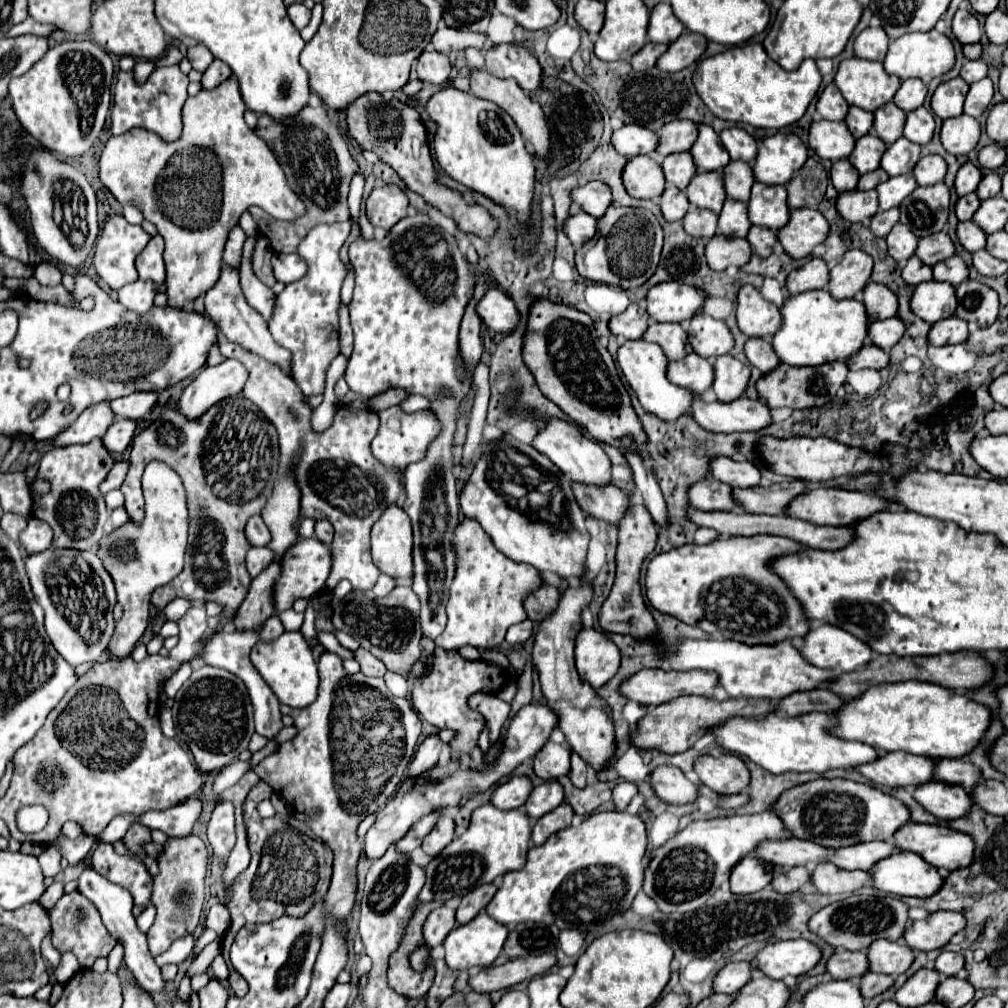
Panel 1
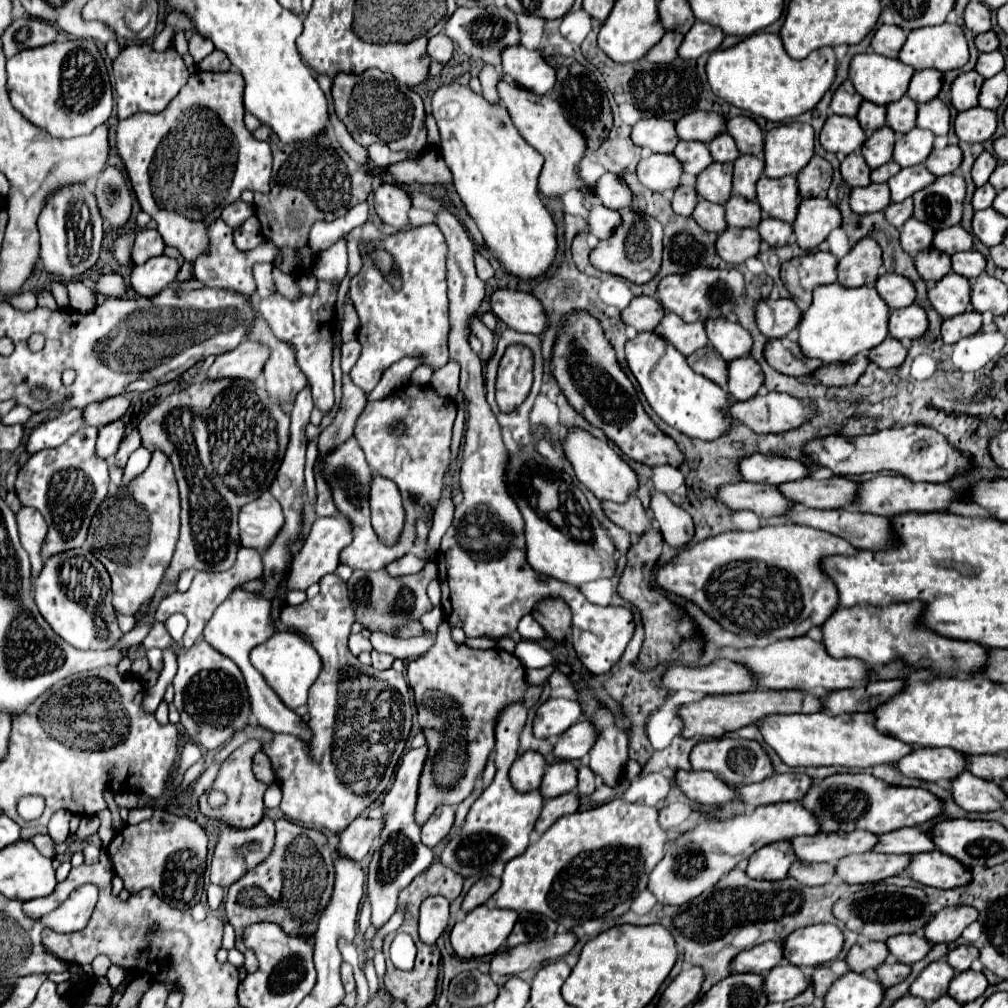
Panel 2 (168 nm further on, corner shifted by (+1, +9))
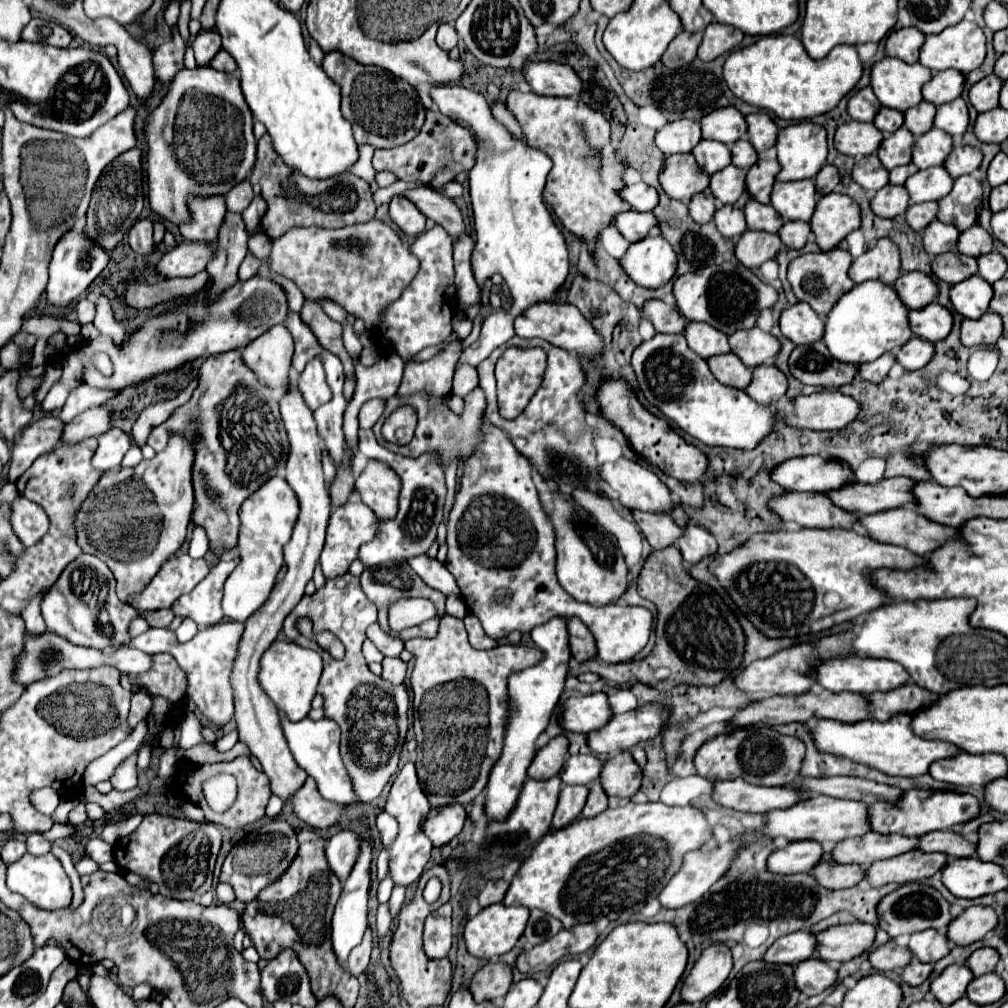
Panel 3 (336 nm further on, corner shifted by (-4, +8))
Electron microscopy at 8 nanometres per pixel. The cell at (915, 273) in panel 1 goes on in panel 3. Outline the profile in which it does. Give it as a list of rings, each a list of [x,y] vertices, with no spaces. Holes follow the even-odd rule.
[[[945,252],[933,258],[933,272],[939,280],[957,284],[977,274],[977,258],[965,256],[961,252]]]

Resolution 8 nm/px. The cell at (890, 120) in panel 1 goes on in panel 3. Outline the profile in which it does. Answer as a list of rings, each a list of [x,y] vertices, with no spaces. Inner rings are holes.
[[[923,100],[921,104],[917,104],[917,106],[913,106],[911,110],[905,112],[905,126],[915,136],[921,136],[921,134],[925,134],[933,128],[933,114],[935,112],[937,112],[937,106]]]

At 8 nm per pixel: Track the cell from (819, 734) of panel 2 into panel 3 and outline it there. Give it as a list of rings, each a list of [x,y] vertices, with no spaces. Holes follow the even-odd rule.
[[[897,714],[889,722],[877,722],[877,720],[863,720],[857,724],[841,724],[833,720],[813,720],[807,724],[811,730],[811,736],[815,740],[815,746],[821,752],[847,756],[855,762],[863,762],[867,766],[873,766],[885,774],[893,776],[909,776],[917,778],[927,774],[929,766],[943,758],[953,758],[959,748],[941,742],[941,740],[925,740],[917,734],[913,734],[911,728],[911,714]]]

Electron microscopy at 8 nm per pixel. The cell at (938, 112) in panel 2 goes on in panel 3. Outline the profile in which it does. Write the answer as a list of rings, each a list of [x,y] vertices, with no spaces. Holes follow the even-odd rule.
[[[957,98],[949,104],[941,104],[937,108],[937,116],[935,116],[935,128],[945,130],[951,136],[957,134],[965,134],[967,126],[969,126],[969,108],[967,102],[963,98]]]

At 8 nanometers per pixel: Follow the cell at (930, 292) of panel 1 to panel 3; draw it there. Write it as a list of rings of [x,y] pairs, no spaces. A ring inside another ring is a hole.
[[[971,276],[951,288],[951,302],[965,318],[981,318],[989,310],[993,286],[981,276]]]

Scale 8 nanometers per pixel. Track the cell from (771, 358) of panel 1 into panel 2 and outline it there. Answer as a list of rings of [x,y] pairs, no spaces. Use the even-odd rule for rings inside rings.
[[[790,337],[770,339],[764,347],[764,359],[770,367],[790,377],[808,377],[808,373],[822,365],[822,361],[804,357],[798,343],[794,343]]]

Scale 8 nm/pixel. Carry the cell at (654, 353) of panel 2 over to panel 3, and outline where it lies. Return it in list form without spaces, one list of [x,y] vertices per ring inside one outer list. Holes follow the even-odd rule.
[[[655,334],[637,346],[631,366],[645,398],[671,418],[681,430],[707,446],[729,446],[753,450],[781,422],[771,406],[753,402],[745,390],[715,380],[707,360],[689,350],[683,334]]]

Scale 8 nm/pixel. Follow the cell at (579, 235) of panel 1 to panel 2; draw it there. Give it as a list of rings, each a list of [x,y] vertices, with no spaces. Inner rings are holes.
[[[592,205],[588,217],[588,233],[598,237],[598,239],[608,239],[612,235],[612,231],[616,229],[616,225],[620,223],[620,213],[606,209],[604,205]]]

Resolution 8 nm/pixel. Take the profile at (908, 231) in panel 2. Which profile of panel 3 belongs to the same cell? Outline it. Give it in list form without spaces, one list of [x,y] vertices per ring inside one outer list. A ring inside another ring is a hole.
[[[933,220],[923,230],[923,246],[929,256],[957,250],[957,238],[959,238],[959,230],[955,226],[943,224],[939,220]]]

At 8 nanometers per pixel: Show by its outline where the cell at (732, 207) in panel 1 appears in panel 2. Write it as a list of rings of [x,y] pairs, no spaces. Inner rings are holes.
[[[736,193],[728,199],[724,209],[726,209],[728,227],[756,227],[762,219],[760,205],[754,201],[748,201]]]

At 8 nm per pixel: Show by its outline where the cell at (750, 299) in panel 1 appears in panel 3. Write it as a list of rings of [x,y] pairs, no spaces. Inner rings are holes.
[[[805,302],[783,310],[779,326],[783,336],[787,336],[797,346],[817,342],[825,334],[825,320],[821,320],[815,310],[809,308]]]

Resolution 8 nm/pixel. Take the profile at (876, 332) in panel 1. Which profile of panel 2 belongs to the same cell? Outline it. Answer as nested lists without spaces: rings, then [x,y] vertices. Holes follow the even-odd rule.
[[[910,305],[904,309],[890,311],[888,331],[890,331],[890,337],[894,337],[898,341],[916,339],[926,331],[926,327],[928,327],[926,313],[918,305]]]

